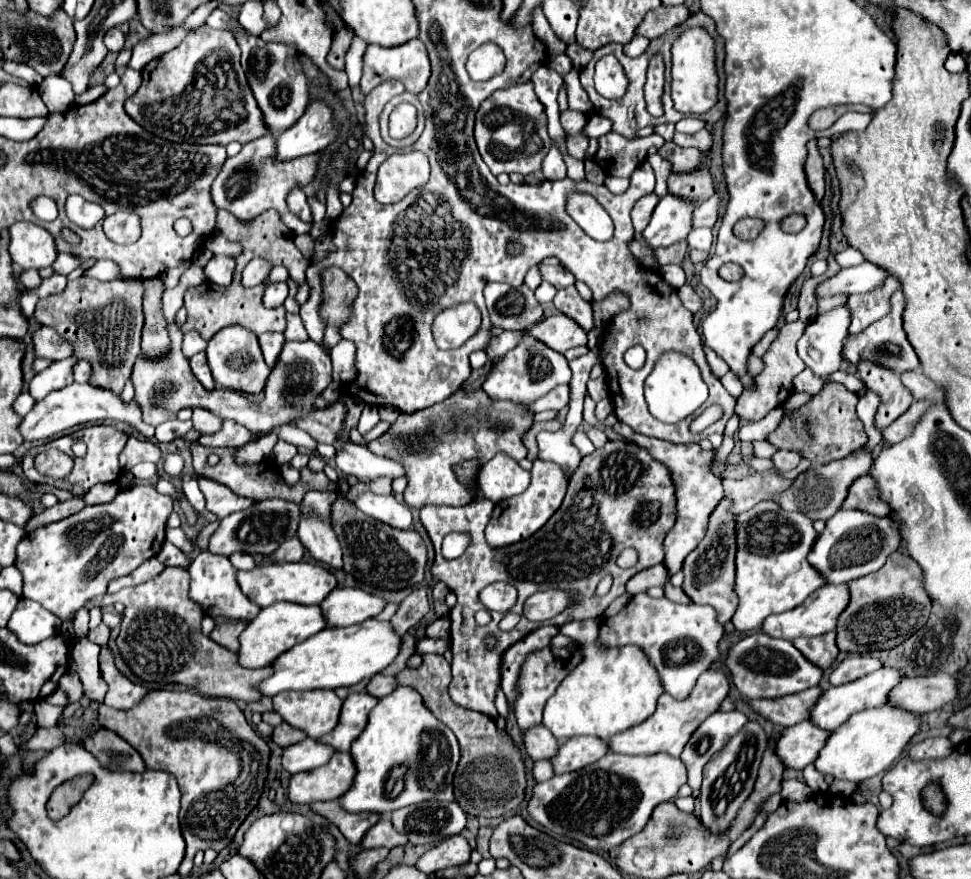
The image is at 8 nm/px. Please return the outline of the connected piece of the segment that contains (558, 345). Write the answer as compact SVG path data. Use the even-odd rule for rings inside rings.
M562 313L536 323L530 329L530 333L532 333L532 337L536 337L538 341L542 341L544 345L548 345L550 349L554 349L558 353L564 353L570 347L580 347L580 345L588 343L586 331Z

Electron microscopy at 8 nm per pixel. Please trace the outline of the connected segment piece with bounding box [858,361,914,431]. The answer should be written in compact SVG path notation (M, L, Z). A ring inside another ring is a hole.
M858 361L858 373L864 385L882 397L876 413L876 427L880 431L896 421L914 403L912 393L902 385L896 371L884 369L882 365L870 361Z

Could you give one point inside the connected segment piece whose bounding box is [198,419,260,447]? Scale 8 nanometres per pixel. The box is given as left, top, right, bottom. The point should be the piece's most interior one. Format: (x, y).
(231, 435)

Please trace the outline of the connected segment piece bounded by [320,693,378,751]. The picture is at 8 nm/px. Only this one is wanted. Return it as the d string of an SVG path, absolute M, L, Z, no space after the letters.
M350 693L344 701L338 727L324 735L320 741L332 745L336 751L350 751L352 741L364 731L368 713L376 707L376 703L378 699L370 697L370 693Z

